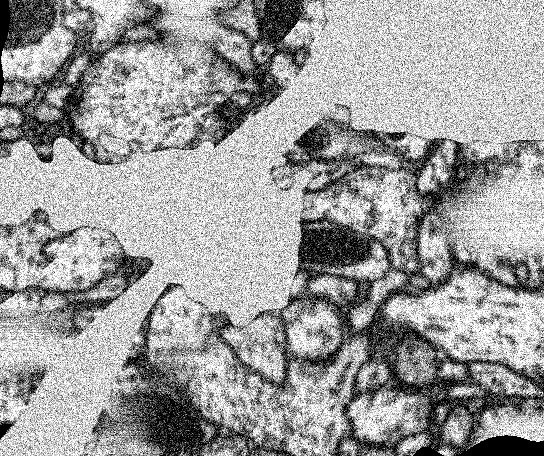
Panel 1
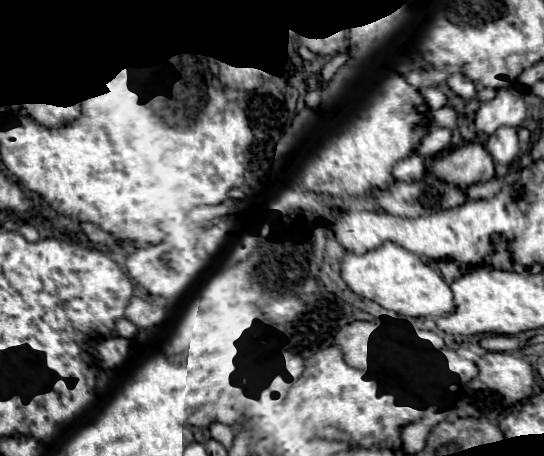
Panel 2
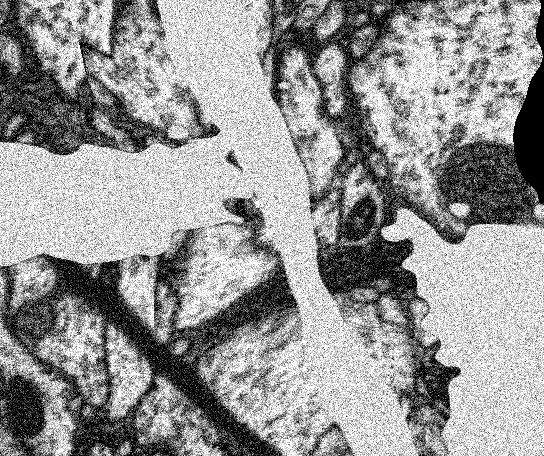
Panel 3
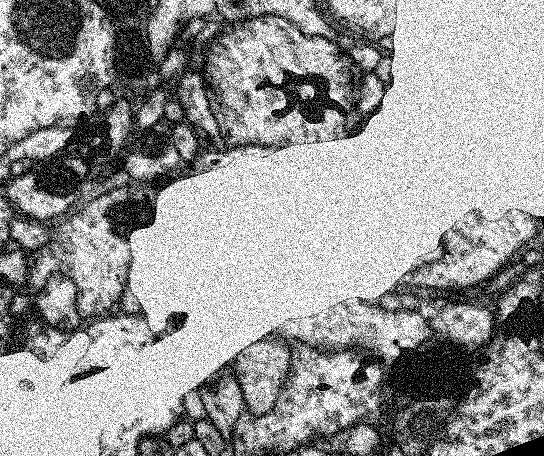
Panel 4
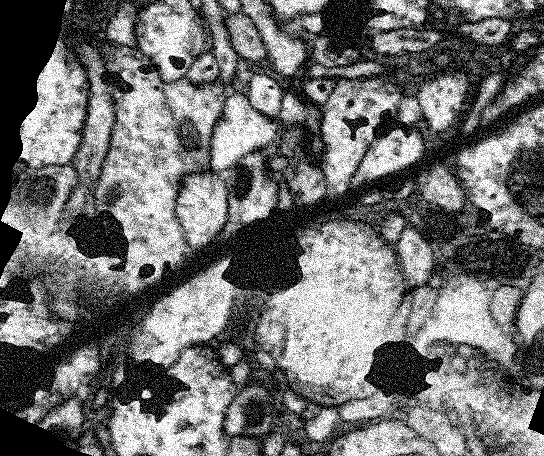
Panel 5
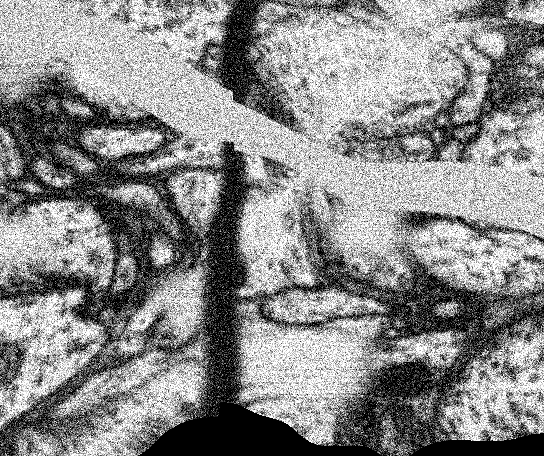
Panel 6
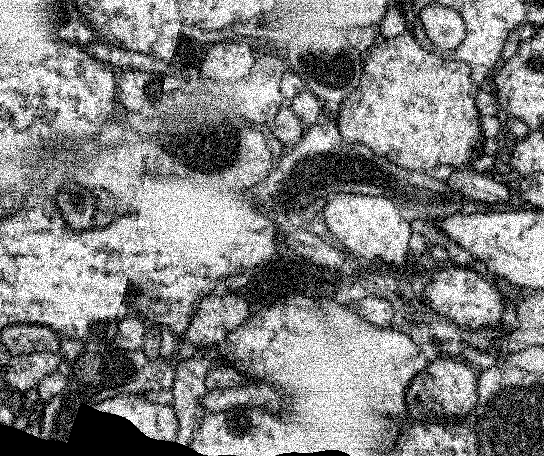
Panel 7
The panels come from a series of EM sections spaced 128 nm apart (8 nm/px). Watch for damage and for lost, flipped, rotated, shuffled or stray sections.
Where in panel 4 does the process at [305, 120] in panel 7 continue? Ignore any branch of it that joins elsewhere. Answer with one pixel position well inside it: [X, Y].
[185, 139]

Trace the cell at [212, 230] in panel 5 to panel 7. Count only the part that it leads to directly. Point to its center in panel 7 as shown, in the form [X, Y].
[216, 317]

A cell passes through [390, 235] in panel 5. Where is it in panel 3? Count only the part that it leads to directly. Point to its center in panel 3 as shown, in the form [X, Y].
[363, 294]

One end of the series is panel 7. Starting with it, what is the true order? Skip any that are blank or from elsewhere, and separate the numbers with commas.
7, 2, 4, 1, 5, 6, 3

